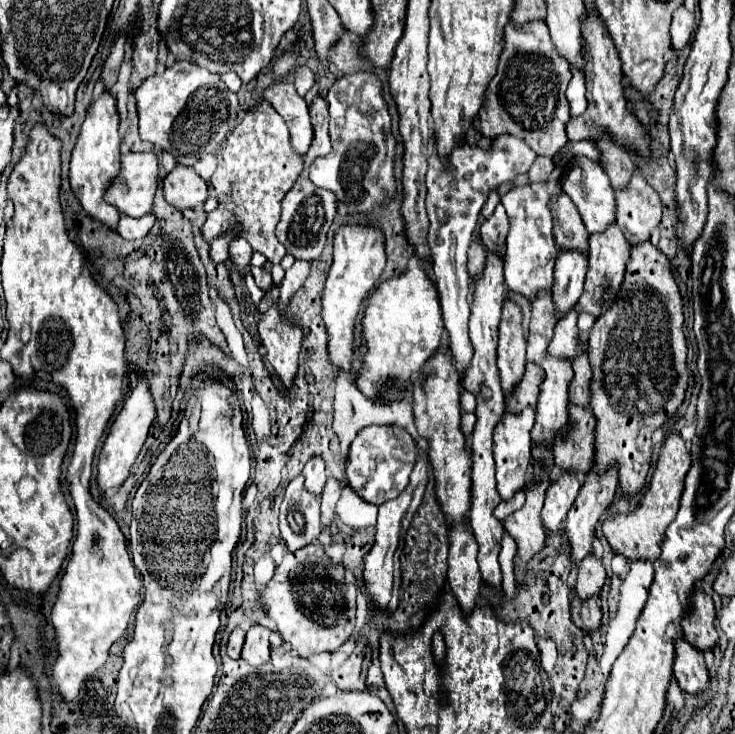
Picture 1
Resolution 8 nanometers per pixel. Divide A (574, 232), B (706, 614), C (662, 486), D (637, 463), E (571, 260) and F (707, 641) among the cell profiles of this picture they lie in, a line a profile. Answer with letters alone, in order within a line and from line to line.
A
B F
C
D
E

